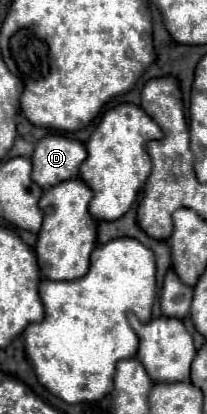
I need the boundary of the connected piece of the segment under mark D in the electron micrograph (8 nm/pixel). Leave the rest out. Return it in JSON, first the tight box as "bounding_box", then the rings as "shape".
{"bounding_box":[32,134,86,188],"shape":[[[62,134],[42,138],[32,154],[32,178],[40,188],[56,186],[78,176],[78,168],[86,158],[82,142]]]}

